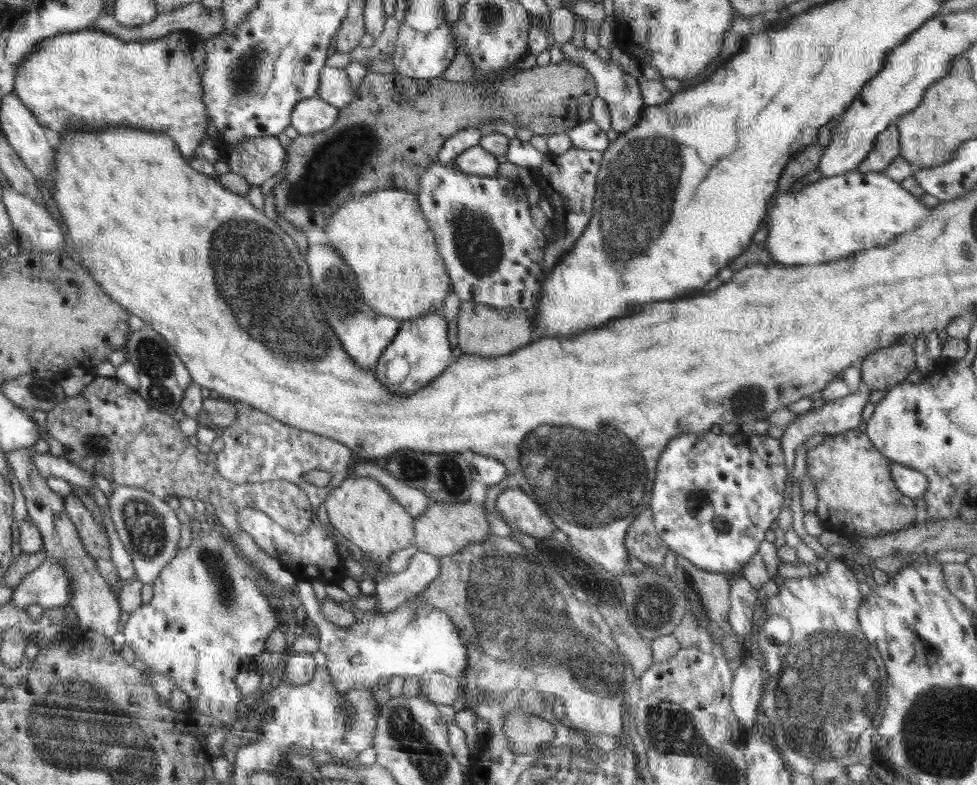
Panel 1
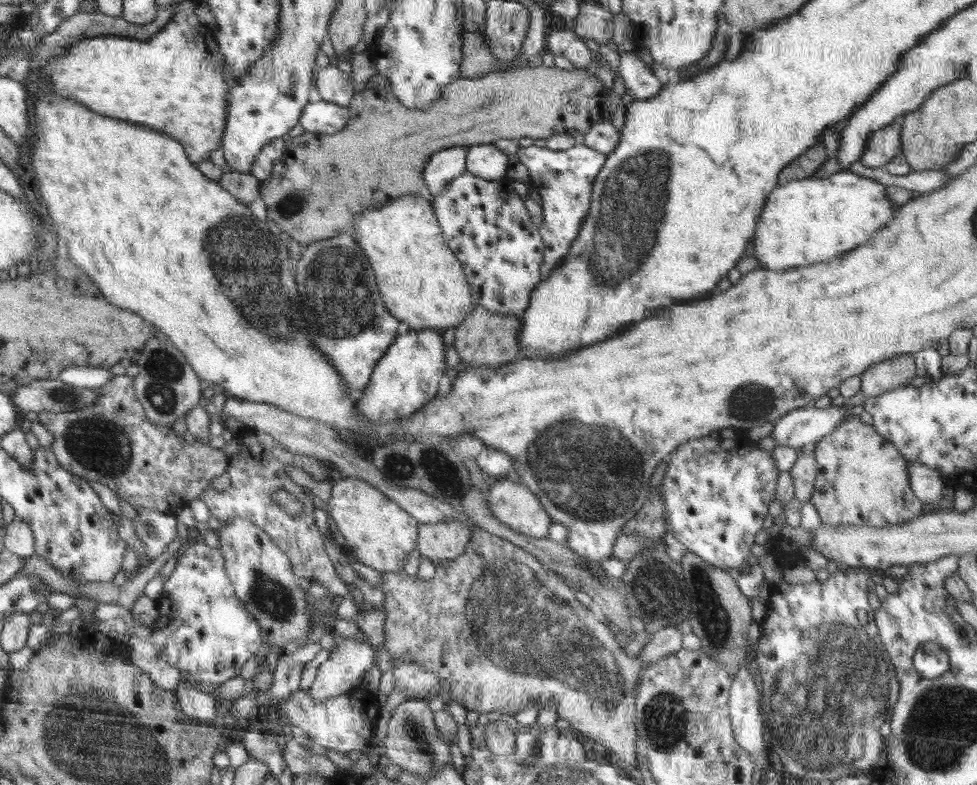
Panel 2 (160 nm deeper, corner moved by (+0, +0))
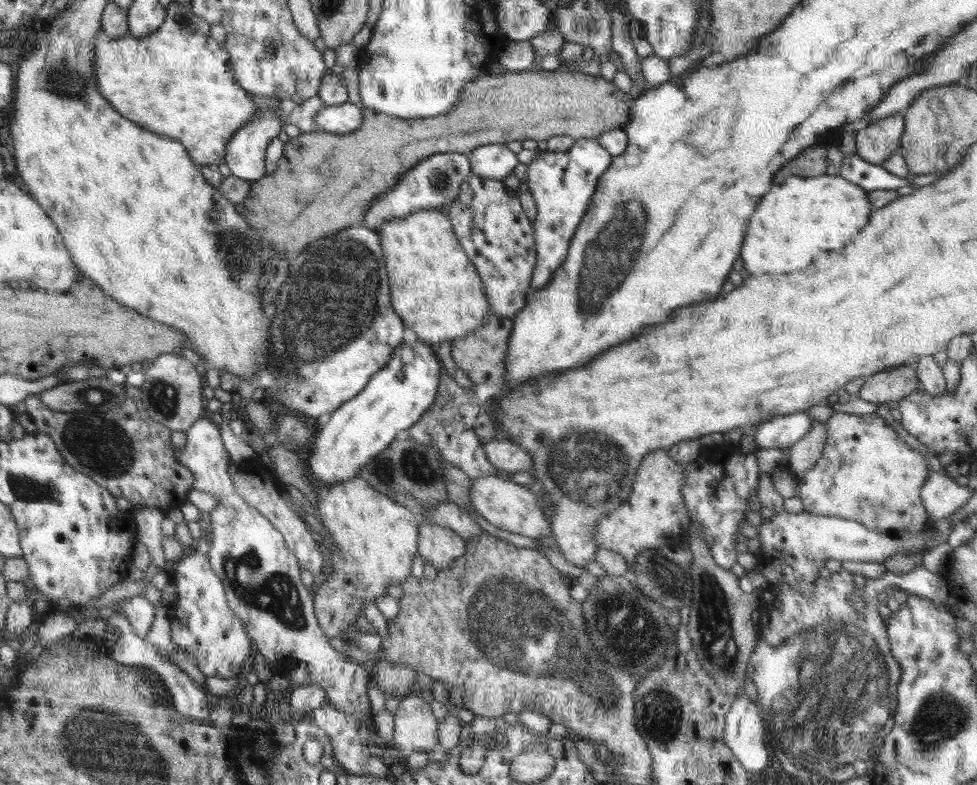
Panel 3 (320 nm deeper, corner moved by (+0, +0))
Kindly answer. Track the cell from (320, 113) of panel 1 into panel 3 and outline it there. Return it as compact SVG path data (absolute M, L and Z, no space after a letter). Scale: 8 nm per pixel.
M354 103L325 106L316 114L315 123L320 130L344 134L358 130L363 124L363 109Z

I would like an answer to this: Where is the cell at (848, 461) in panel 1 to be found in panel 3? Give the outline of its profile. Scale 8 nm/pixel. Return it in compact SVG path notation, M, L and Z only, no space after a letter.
M842 411L827 418L826 425L826 446L814 466L804 473L797 488L797 496L801 498L806 512L854 520L870 530L894 538L906 532L918 535L933 526L920 496L930 467L926 459L910 447L891 425L877 413L855 415Z

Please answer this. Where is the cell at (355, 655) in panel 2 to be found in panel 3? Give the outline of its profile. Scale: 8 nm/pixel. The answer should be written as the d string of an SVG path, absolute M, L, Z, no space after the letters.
M307 682L306 684L293 686L288 691L288 700L292 716L300 720L304 714L317 710L328 702L327 691L322 685Z

